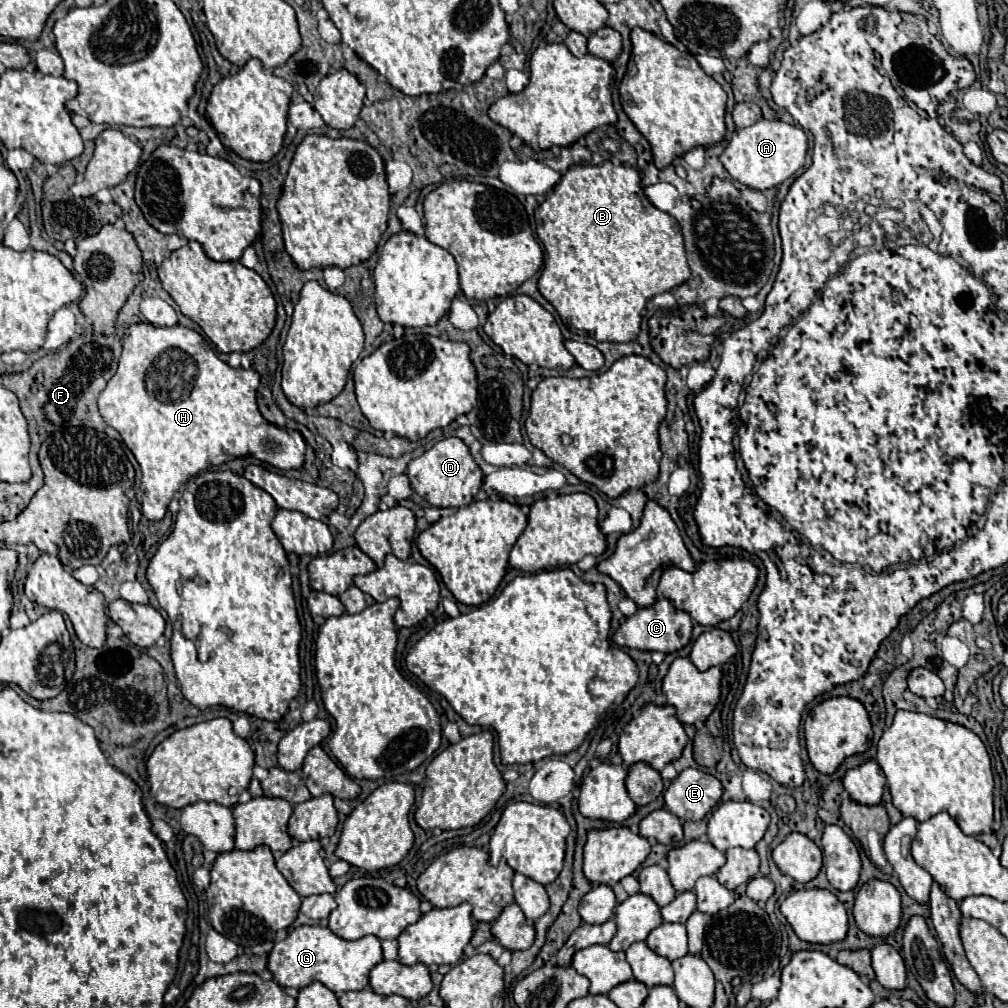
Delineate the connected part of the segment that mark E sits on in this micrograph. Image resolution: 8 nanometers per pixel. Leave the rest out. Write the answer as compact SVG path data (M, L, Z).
M684 768L666 788L664 802L672 814L684 820L702 820L720 800L722 782L700 770Z

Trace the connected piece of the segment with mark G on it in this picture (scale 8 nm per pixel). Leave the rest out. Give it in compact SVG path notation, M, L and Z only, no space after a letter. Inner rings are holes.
M296 926L288 936L274 944L268 954L268 970L284 988L304 988L312 982L322 982L332 992L364 990L370 970L382 962L382 948L376 936L364 936L348 942L332 934L324 926Z

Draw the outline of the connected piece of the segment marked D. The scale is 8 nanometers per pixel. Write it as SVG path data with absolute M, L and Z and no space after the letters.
M444 438L422 456L414 458L406 468L406 476L412 490L436 508L462 508L470 504L474 500L474 494L482 488L484 480L482 470L472 460L468 446L460 438Z

